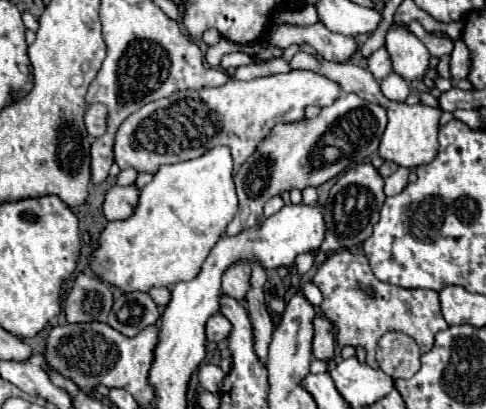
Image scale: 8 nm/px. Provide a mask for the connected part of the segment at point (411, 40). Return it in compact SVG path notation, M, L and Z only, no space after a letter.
M391 26L387 32L385 48L393 58L393 70L405 78L407 82L423 80L429 68L429 50L413 36L409 30L401 26Z

